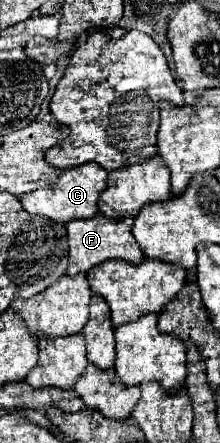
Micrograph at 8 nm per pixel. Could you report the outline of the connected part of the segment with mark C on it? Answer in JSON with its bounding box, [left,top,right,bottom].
[20,162,108,224]

